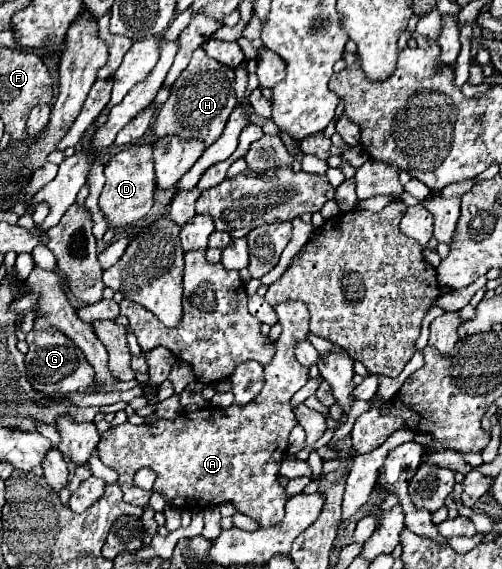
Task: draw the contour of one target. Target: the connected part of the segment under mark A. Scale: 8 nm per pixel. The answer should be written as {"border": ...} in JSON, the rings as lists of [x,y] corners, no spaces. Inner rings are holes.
{"border":[[[295,300],[281,302],[273,308],[283,330],[275,342],[273,360],[263,366],[263,388],[249,404],[231,404],[229,408],[211,406],[179,414],[175,420],[155,422],[153,426],[133,426],[125,422],[101,434],[97,446],[99,458],[119,474],[119,486],[127,504],[143,508],[153,492],[161,492],[175,508],[195,510],[231,502],[237,512],[251,516],[261,528],[281,522],[287,496],[279,484],[279,466],[287,454],[289,434],[297,426],[289,400],[309,380],[309,368],[297,362],[293,344],[305,340],[309,334],[309,310]],[[139,468],[151,468],[157,474],[153,490],[143,490],[133,484]]]}

